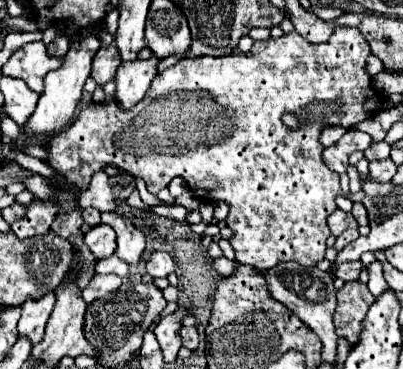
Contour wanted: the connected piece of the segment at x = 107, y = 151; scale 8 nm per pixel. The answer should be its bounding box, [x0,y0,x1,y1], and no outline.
[48,26,384,272]

